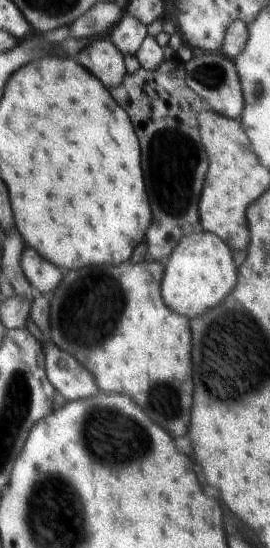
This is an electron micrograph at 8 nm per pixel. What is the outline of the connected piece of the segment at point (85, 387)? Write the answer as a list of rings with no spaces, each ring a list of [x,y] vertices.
[[[49,339],[43,343],[45,370],[49,382],[66,400],[85,400],[99,392],[89,370],[85,370],[69,352],[61,350]]]

